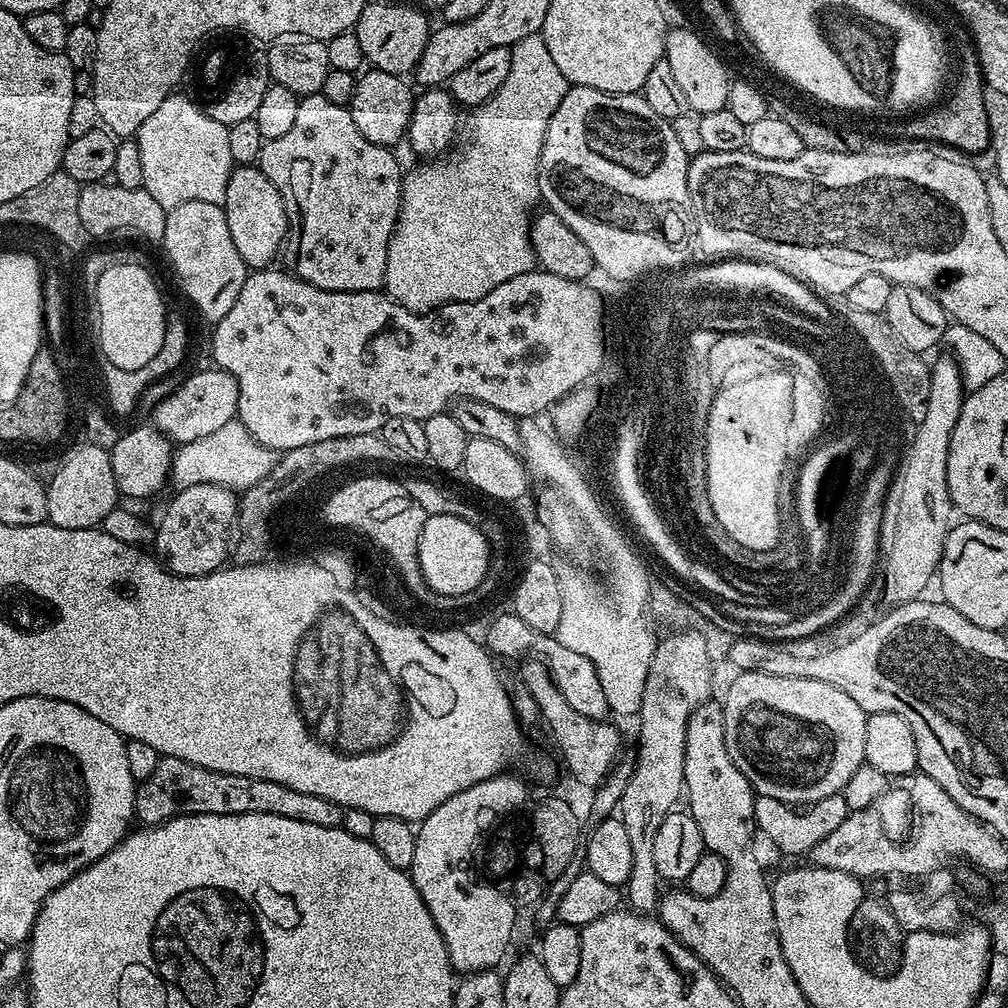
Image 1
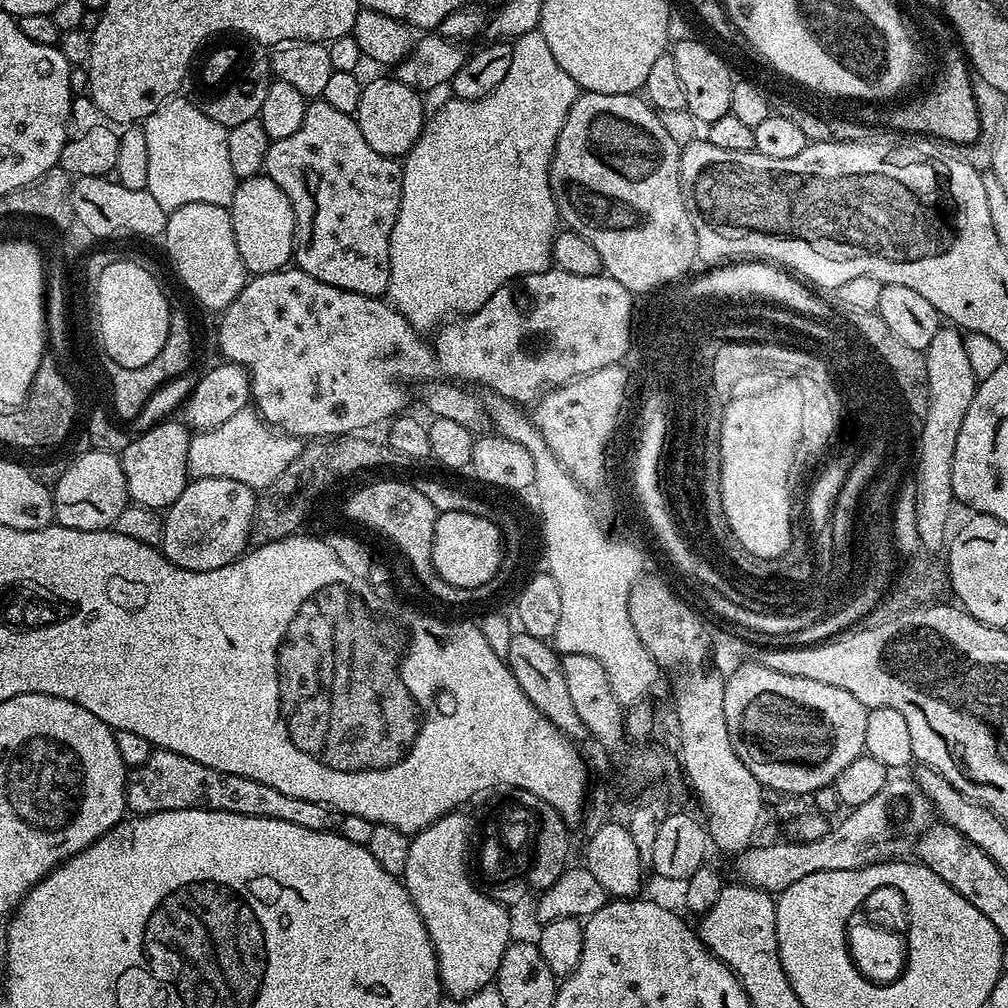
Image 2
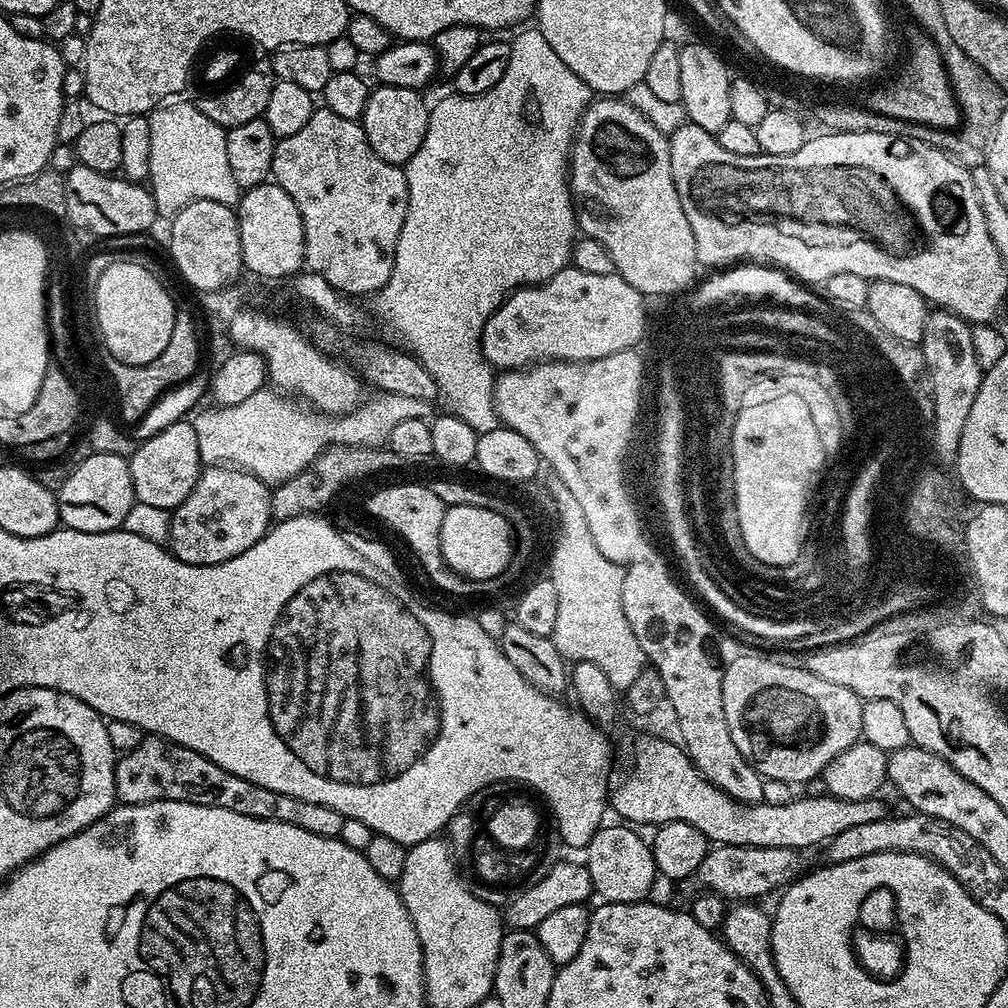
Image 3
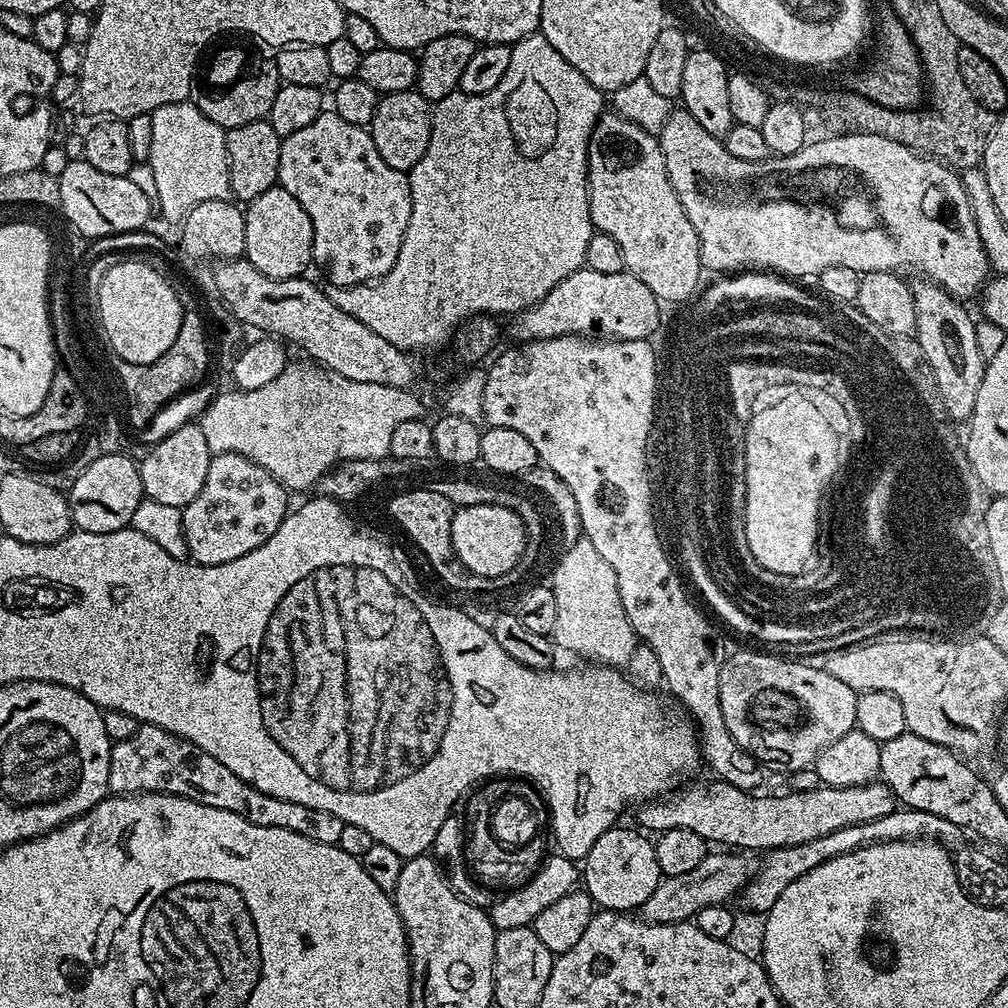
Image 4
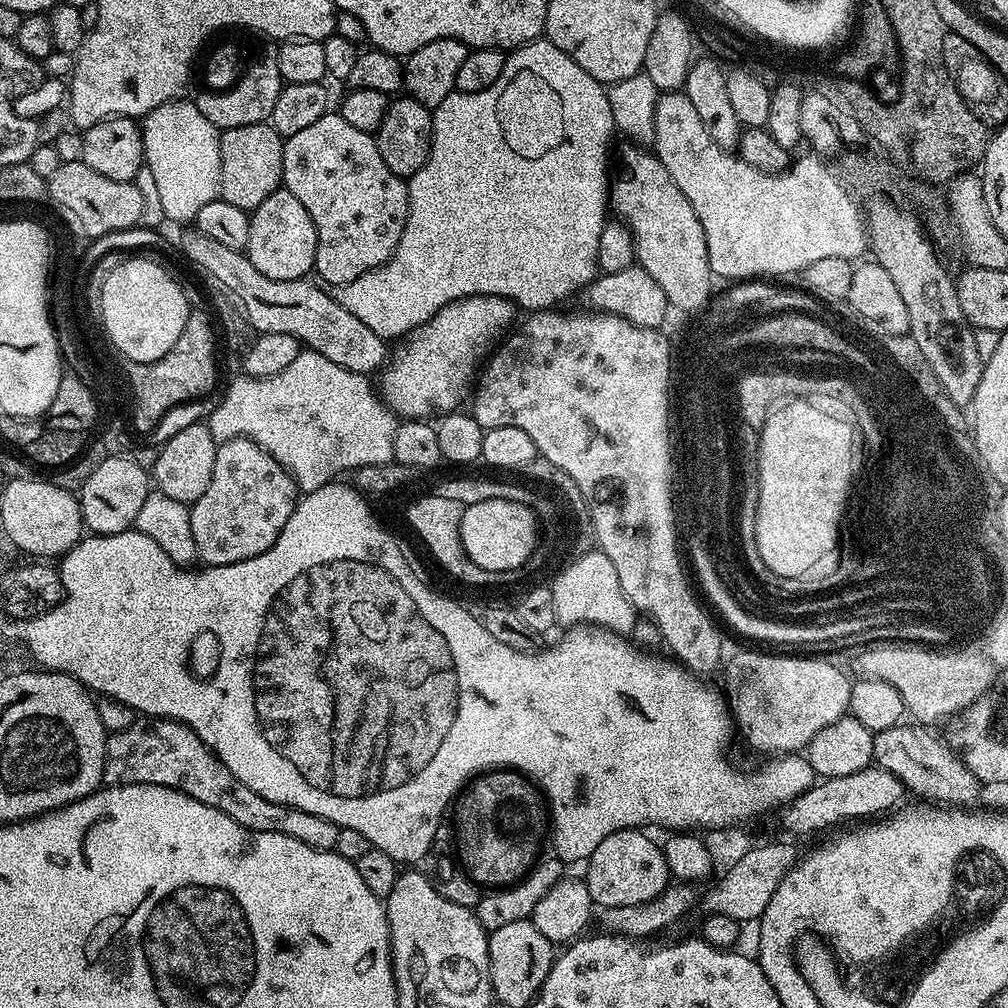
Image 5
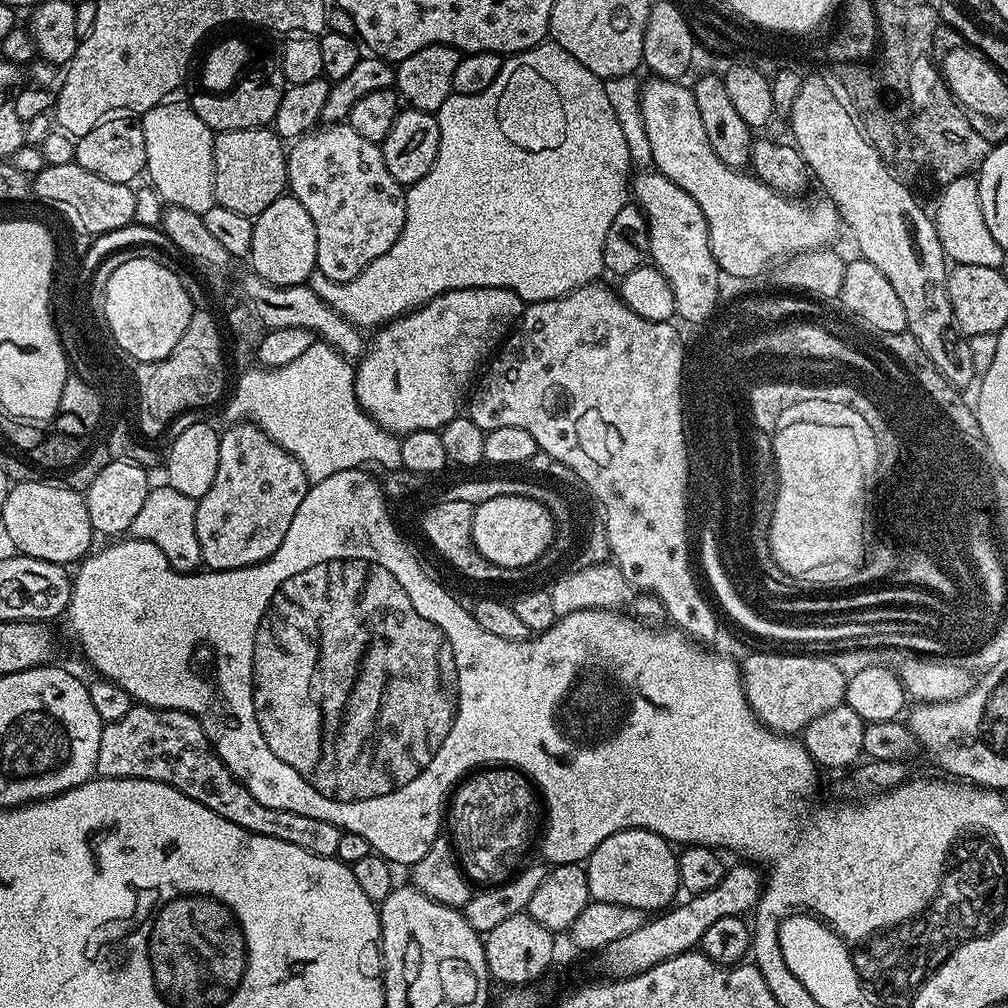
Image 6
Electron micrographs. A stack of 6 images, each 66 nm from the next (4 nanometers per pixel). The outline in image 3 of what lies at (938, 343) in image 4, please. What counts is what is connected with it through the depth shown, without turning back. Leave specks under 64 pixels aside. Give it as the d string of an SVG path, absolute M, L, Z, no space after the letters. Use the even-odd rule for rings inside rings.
M932 310L929 311L926 330L918 345L928 367L928 377L936 380L934 452L948 462L956 459L958 446L962 442L962 430L966 430L966 418L970 418L970 406L974 406L974 398L978 398L982 379L972 330L973 325L953 312Z

